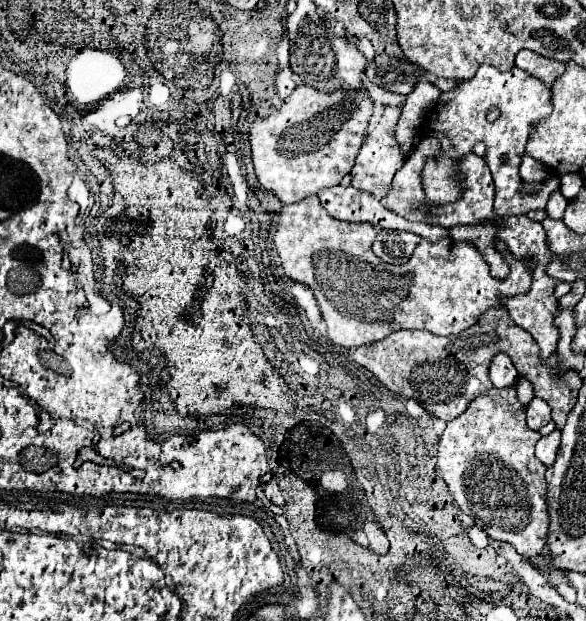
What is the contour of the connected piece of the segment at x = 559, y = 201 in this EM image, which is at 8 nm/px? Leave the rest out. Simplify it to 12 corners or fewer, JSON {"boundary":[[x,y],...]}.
{"boundary":[[560,192],[548,200],[546,214],[564,218],[568,200]]}

